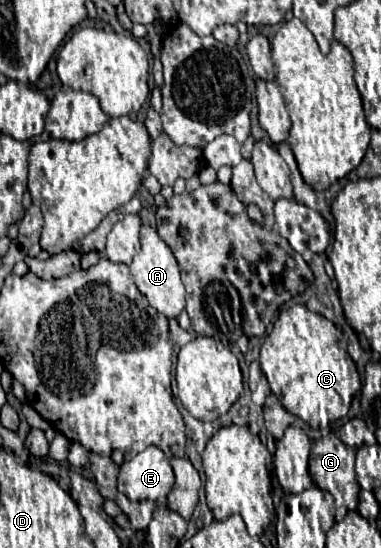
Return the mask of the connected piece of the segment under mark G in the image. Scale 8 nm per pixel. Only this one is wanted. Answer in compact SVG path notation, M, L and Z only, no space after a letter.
M328 435L322 437L318 441L314 441L312 451L310 451L310 477L314 481L316 487L328 491L334 501L336 501L336 521L342 521L344 515L352 509L352 501L358 501L354 495L358 495L360 485L356 481L356 473L354 473L354 449L346 447L336 435Z

